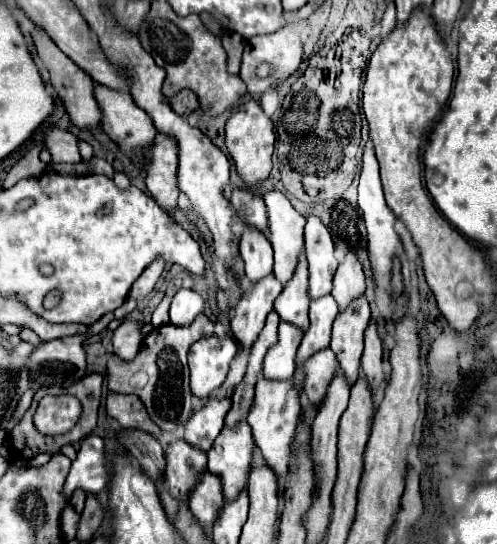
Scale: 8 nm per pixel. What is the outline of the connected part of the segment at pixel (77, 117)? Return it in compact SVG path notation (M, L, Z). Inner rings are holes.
M34 25L34 29L32 29L30 35L32 35L32 39L34 39L34 47L36 47L36 51L38 51L40 61L42 61L42 63L46 65L46 69L50 71L52 83L58 83L58 87L62 87L60 99L64 101L66 111L68 111L72 123L74 123L76 127L80 127L80 129L92 129L94 125L98 125L98 121L100 121L100 109L98 109L98 103L96 103L94 93L92 93L94 81L90 79L90 75L86 75L86 71L82 71L68 55L64 55L64 53L60 51L60 49L56 47L56 43L46 35L44 29L40 29L40 27Z

